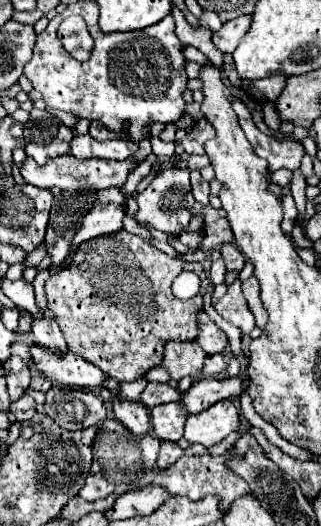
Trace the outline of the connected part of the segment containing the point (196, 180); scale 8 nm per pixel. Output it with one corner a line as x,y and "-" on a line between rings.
192,171
192,195
198,203
202,205
210,205
210,189
208,183
200,177
198,171

